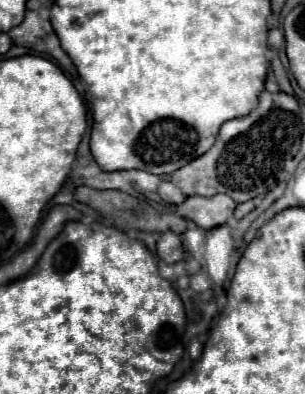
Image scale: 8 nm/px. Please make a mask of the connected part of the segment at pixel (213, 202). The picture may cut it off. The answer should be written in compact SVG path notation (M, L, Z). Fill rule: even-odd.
M219 193L213 197L187 197L183 205L179 205L179 215L195 221L201 229L213 229L231 221L237 203Z

